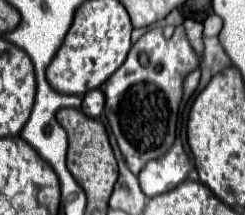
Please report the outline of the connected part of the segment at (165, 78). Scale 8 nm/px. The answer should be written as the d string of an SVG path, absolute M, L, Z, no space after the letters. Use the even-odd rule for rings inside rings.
M155 26L131 46L125 64L101 86L107 98L105 114L109 126L133 174L139 174L149 160L163 156L173 146L177 112L183 98L183 80L197 66L197 54L189 44L183 26L177 26L171 38L165 38L161 28ZM141 54L149 58L147 66L139 62Z

